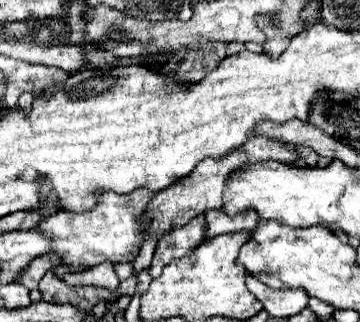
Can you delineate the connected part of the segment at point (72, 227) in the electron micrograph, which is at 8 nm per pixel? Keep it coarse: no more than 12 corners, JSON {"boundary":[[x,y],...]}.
{"boundary":[[146,189],[60,209],[36,229],[70,271],[132,263]]}

